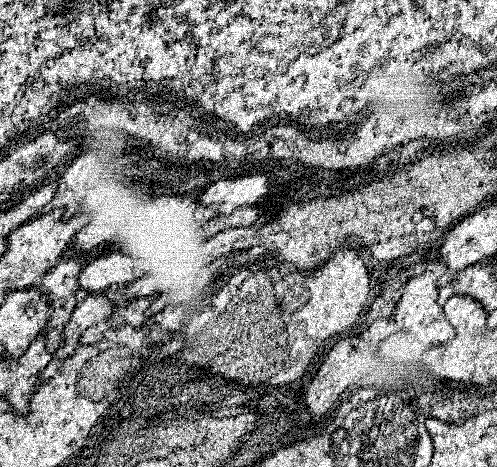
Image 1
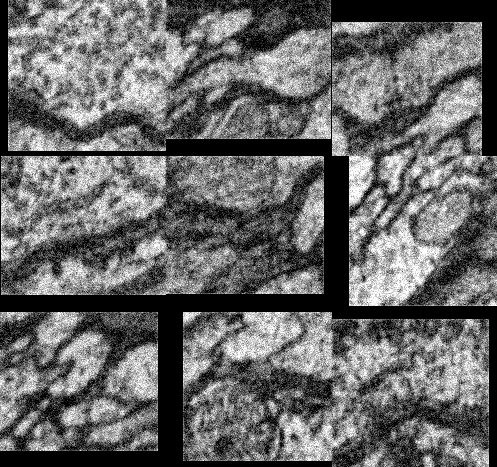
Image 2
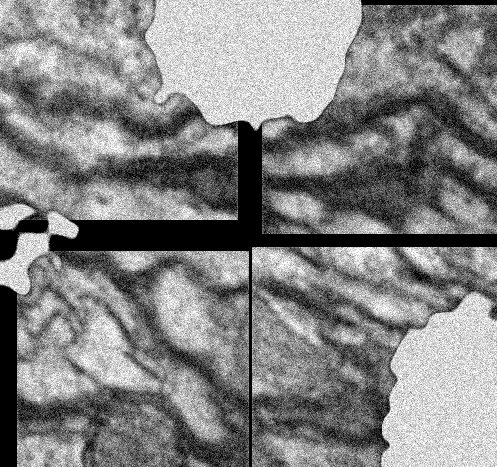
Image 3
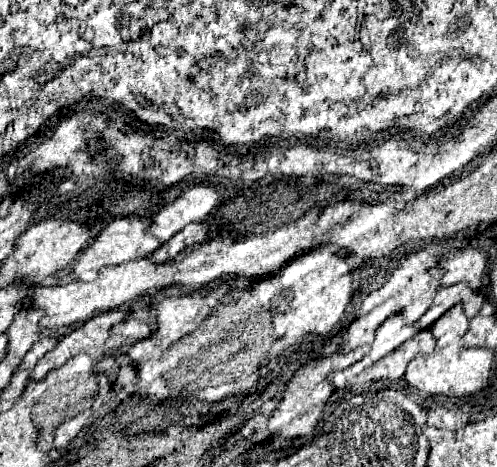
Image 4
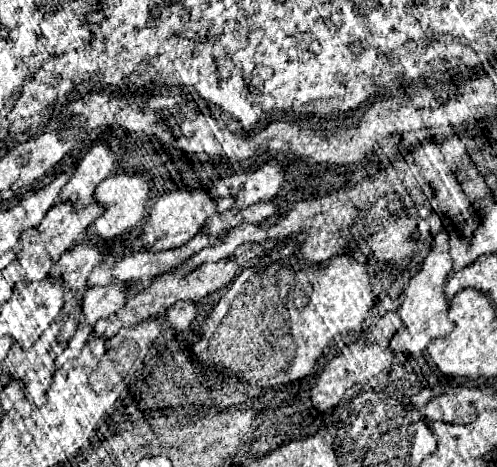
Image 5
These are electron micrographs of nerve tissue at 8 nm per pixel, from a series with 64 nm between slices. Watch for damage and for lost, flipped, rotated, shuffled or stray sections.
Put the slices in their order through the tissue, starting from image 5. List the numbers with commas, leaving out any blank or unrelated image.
5, 1, 2, 3, 4

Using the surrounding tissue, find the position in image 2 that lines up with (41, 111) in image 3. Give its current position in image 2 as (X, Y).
(113, 264)

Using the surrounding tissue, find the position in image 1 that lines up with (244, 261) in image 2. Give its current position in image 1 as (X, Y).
(252, 435)

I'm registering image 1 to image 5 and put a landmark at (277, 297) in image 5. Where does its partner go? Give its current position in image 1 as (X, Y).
(277, 297)

